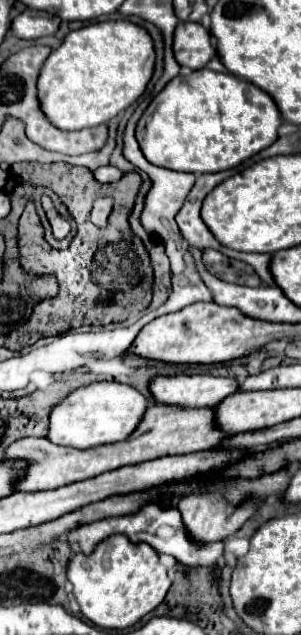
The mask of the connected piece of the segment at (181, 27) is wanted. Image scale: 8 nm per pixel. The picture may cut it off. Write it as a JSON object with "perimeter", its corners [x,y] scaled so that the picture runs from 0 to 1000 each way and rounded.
{"perimeter":[[[598,35],[585,41],[571,79],[585,98],[598,104],[625,104],[631,110],[678,107],[684,98],[711,88],[698,50],[651,35]]]}

